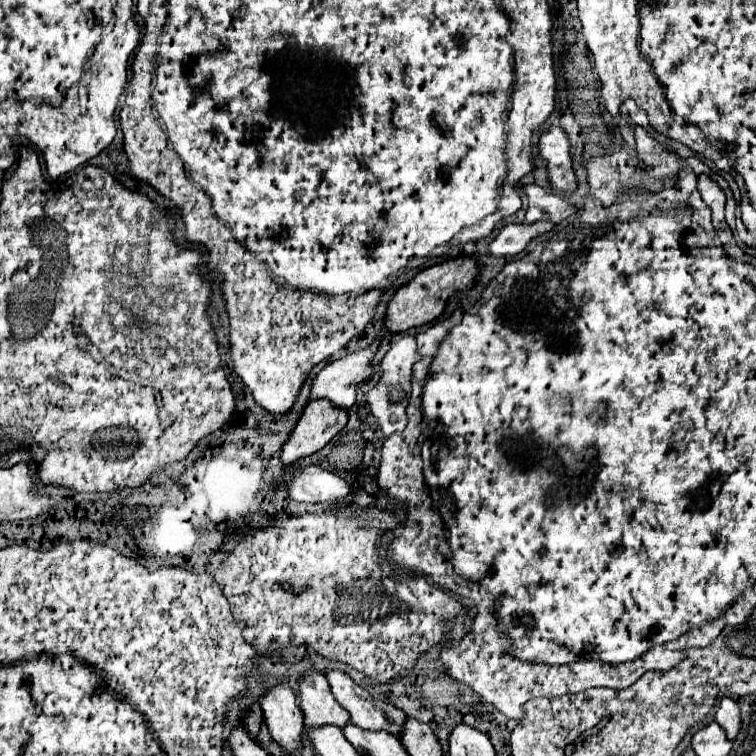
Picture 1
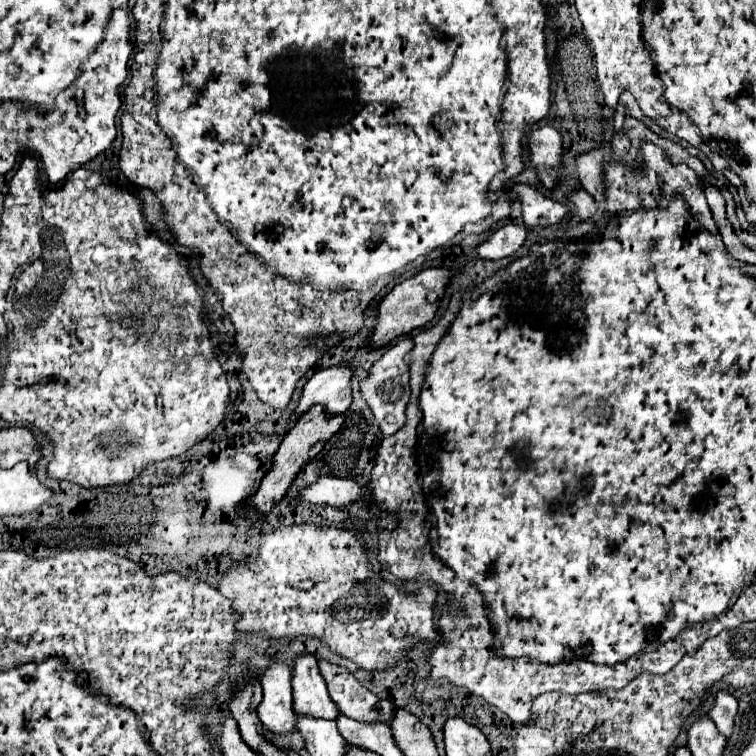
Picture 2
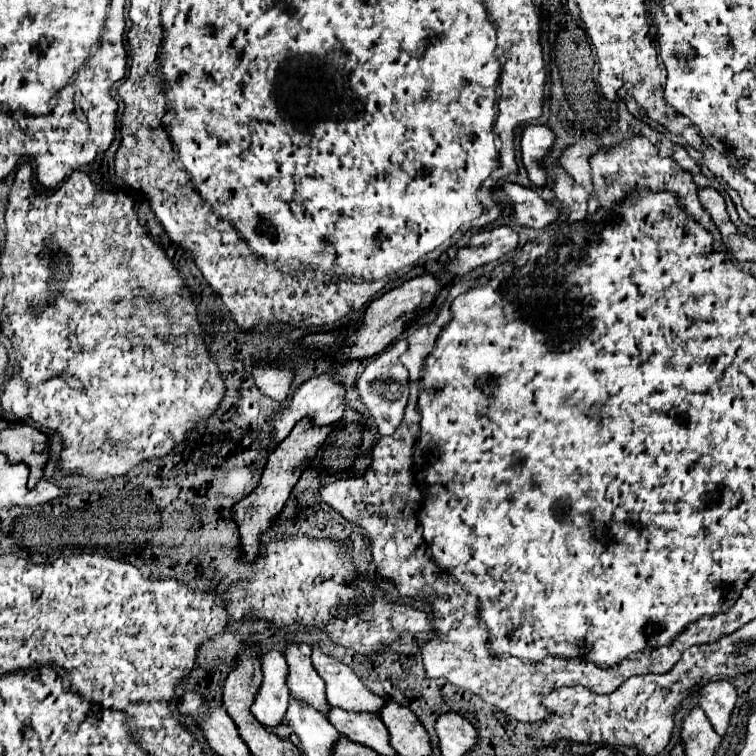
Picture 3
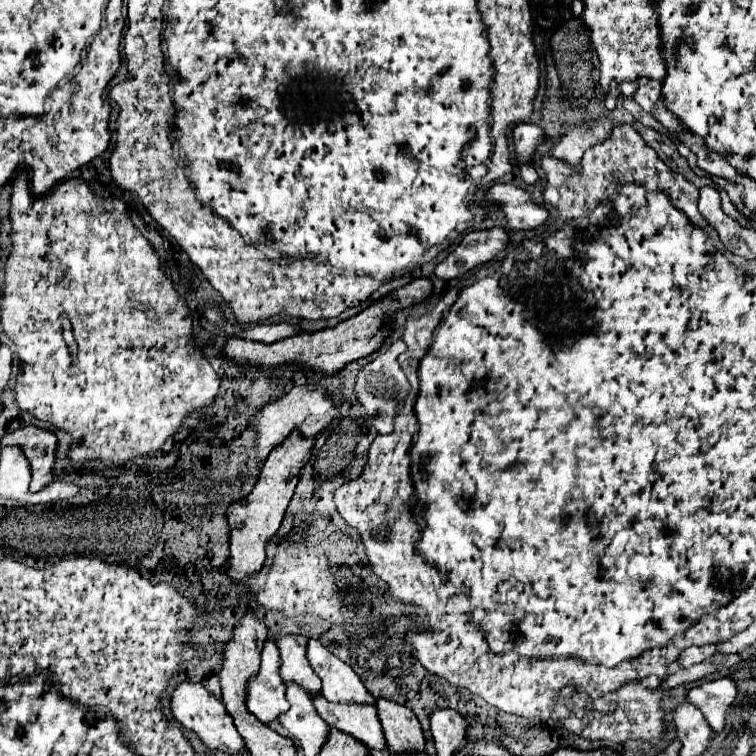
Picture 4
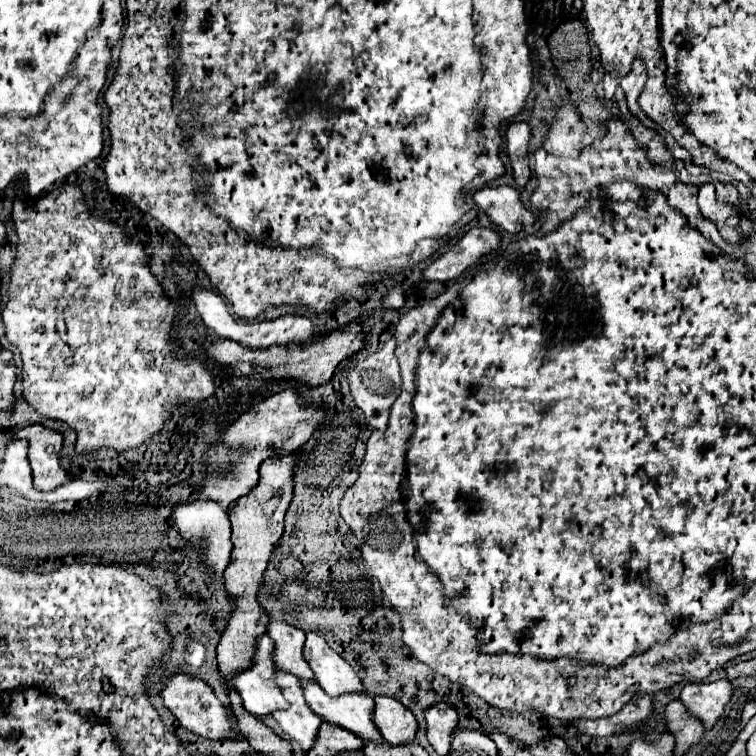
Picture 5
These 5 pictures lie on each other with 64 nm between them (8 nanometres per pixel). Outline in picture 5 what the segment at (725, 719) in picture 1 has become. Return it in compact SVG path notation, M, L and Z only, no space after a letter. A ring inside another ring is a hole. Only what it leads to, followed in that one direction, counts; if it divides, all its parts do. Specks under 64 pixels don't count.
M728 680L716 682L692 682L682 688L680 702L686 706L688 714L700 718L706 728L710 728L722 714L722 708L732 696L732 686Z

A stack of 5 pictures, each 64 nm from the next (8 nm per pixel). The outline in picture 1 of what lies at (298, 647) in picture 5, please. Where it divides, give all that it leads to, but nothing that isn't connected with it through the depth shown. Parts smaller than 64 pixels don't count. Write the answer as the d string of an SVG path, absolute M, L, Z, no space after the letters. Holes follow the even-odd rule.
M314 668L306 670L298 680L298 706L304 714L306 726L336 724L342 728L350 718L334 700L326 676Z

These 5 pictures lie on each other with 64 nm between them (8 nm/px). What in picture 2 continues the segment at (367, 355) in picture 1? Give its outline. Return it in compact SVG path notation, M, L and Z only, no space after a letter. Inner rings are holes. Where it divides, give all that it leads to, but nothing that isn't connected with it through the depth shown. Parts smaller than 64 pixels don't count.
M332 366L318 370L304 386L296 412L288 420L288 428L296 424L298 416L310 410L312 406L320 404L326 408L326 416L340 416L348 410L352 396L350 396L350 376L352 370L348 366Z

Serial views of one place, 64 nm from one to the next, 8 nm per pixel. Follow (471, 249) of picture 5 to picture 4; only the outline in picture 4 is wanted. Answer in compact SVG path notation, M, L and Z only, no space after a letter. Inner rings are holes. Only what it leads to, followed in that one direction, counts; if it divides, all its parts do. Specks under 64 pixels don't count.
M500 226L492 230L468 232L462 244L458 244L454 252L450 252L446 260L442 260L434 268L434 276L440 280L452 280L464 274L466 270L472 270L474 266L492 260L500 250L506 248L506 244L508 244L508 232Z

